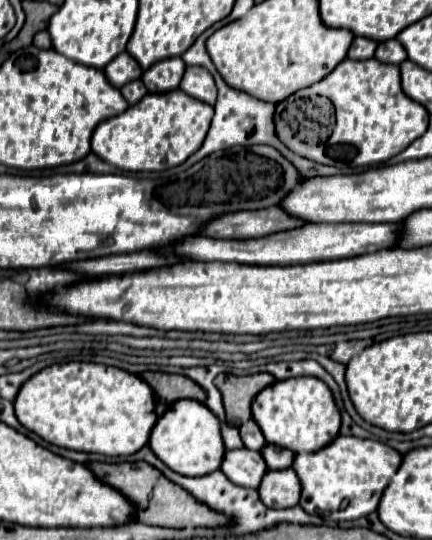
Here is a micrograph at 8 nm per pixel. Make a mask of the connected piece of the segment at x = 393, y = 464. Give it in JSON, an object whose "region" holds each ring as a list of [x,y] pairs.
{"region":[[[336,436],[332,444],[310,452],[294,454],[292,470],[298,474],[302,492],[300,506],[326,522],[344,522],[368,516],[376,510],[380,494],[396,474],[402,462],[402,454],[394,448],[378,442],[364,440],[356,436]]]}

